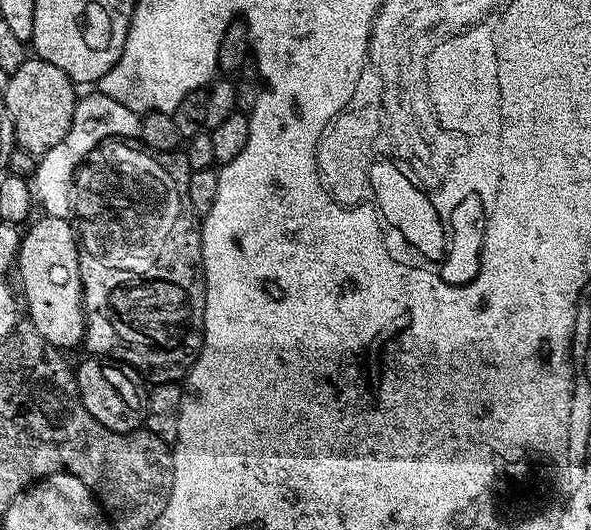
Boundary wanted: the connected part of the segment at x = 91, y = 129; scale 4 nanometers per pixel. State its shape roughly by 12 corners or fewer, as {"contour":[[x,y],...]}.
{"contour":[[104,92],[82,95],[67,136],[31,179],[50,218],[72,215],[73,179],[101,143],[141,118]]}

